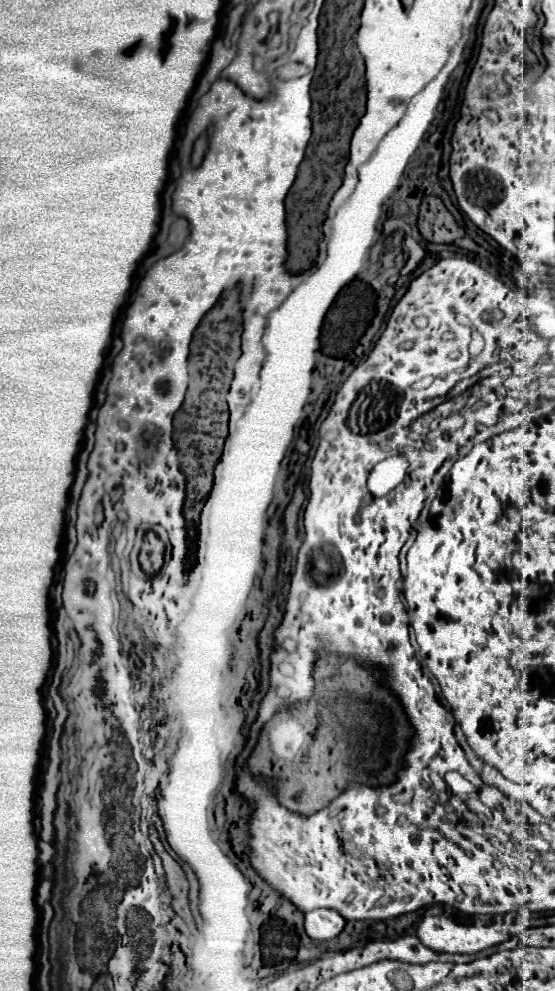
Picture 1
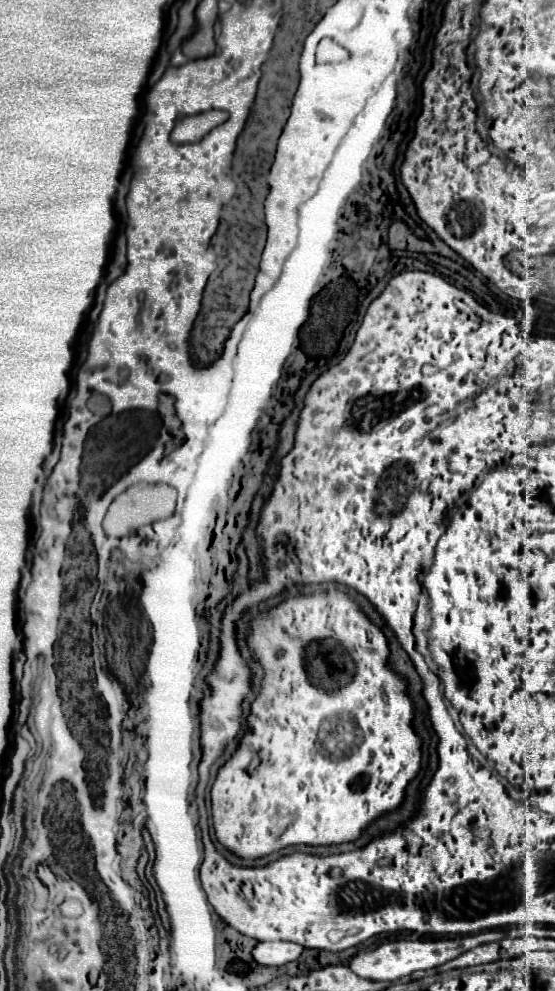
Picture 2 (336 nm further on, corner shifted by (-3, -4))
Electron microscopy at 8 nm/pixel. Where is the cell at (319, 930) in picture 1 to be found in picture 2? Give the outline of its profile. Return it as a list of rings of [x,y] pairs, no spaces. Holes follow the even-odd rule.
[[[261,942],[251,950],[251,958],[259,966],[283,966],[287,962],[293,962],[301,956],[299,944],[289,942]]]

